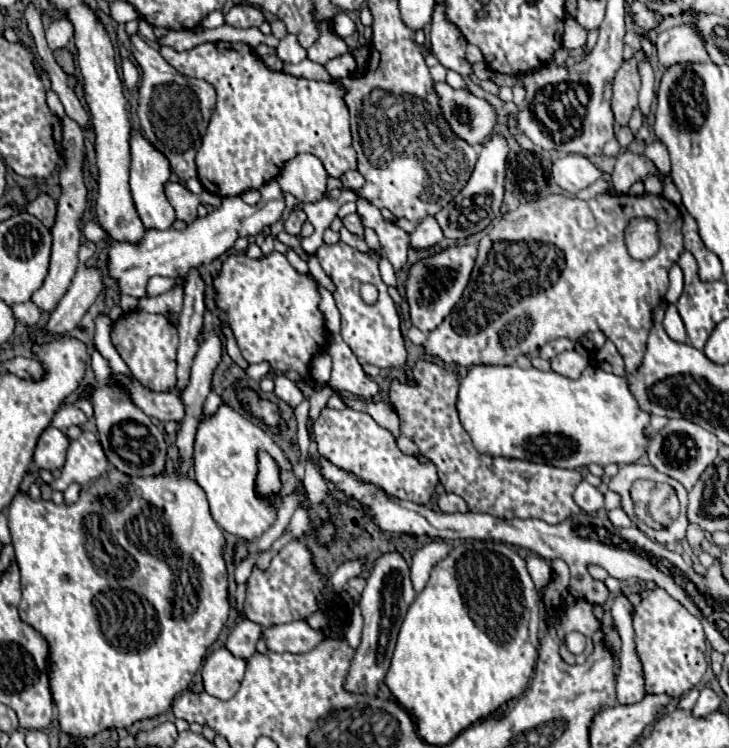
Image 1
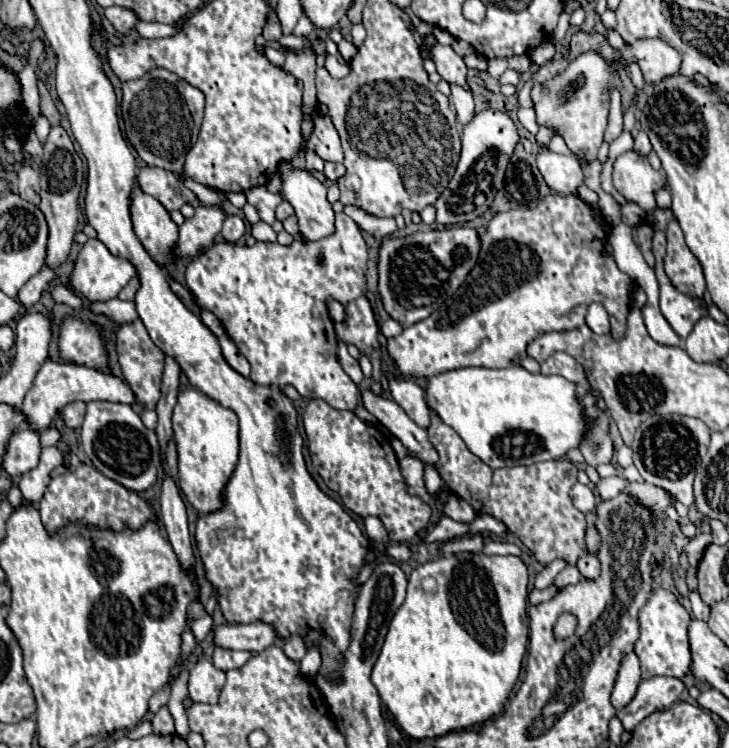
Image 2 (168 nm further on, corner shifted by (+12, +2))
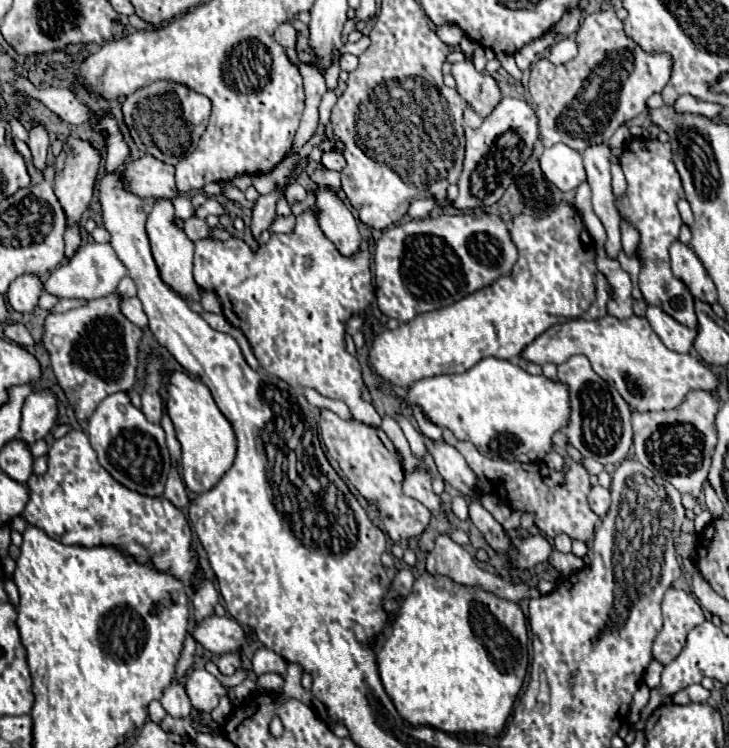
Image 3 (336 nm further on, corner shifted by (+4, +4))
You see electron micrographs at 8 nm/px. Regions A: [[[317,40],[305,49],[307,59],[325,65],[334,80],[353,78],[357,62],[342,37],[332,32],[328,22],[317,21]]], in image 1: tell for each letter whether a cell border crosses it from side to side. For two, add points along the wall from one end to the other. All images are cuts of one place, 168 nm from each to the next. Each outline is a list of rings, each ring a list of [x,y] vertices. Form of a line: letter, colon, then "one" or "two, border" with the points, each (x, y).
A: two, border (351, 51), (341, 53), (324, 64)

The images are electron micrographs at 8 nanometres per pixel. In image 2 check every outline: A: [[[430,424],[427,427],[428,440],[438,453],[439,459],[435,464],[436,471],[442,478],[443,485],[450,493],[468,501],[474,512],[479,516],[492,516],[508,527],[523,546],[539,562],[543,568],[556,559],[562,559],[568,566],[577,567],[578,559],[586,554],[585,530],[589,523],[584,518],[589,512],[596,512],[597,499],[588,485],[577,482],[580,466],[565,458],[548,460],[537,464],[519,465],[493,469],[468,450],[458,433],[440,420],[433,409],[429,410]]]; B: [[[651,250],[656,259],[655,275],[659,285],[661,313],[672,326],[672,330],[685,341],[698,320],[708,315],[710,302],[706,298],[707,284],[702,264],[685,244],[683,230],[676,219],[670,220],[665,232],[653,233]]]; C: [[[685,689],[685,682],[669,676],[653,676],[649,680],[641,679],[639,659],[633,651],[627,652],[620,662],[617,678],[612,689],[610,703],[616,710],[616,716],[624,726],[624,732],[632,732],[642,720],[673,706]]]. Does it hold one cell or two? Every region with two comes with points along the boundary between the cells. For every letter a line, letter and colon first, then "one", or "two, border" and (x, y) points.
A: two, border (576, 481), (569, 489), (568, 495), (571, 502), (580, 511), (587, 514)
B: two, border (665, 232), (666, 247), (664, 249), (663, 267), (667, 278), (684, 294), (705, 297)
C: two, border (641, 679), (629, 702), (616, 711)

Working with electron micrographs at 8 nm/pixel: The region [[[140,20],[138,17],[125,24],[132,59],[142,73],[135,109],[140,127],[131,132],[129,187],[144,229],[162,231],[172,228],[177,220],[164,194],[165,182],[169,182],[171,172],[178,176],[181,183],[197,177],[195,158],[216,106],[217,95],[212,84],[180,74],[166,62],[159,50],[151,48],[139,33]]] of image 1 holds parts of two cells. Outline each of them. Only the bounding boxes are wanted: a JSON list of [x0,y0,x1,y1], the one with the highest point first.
[[125,17,217,183],[129,132,177,230]]

